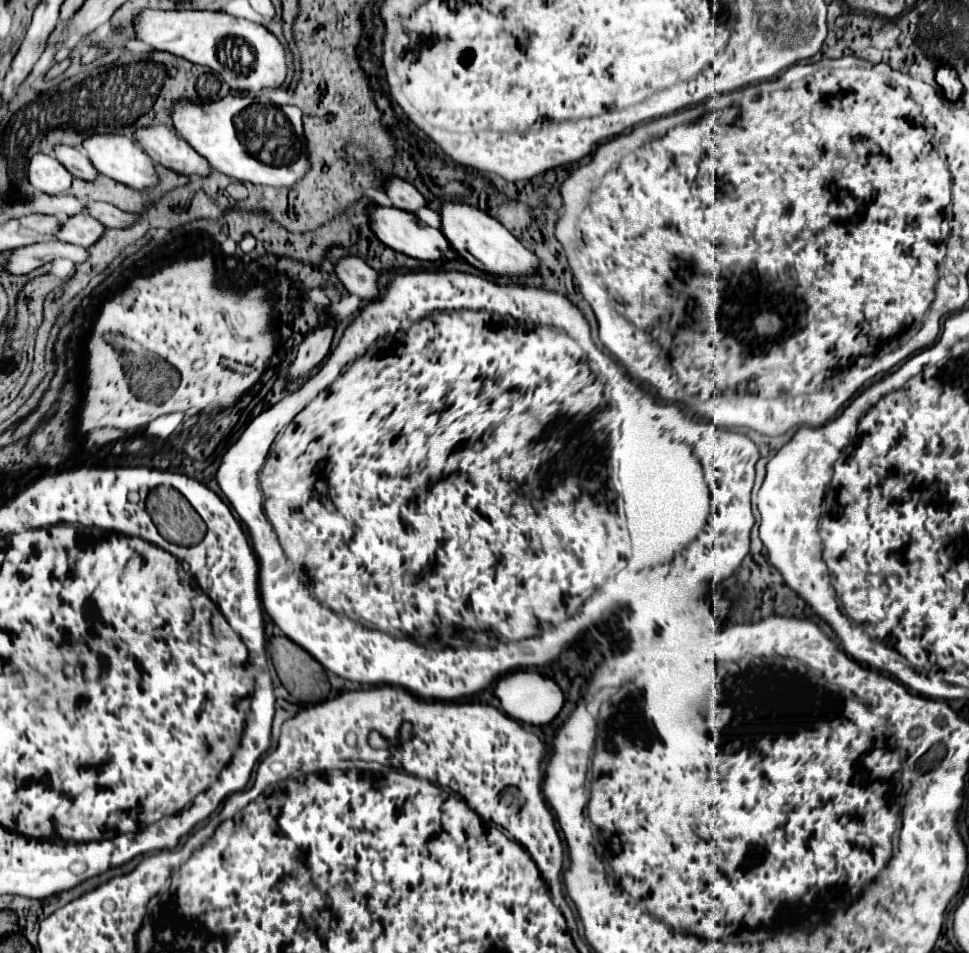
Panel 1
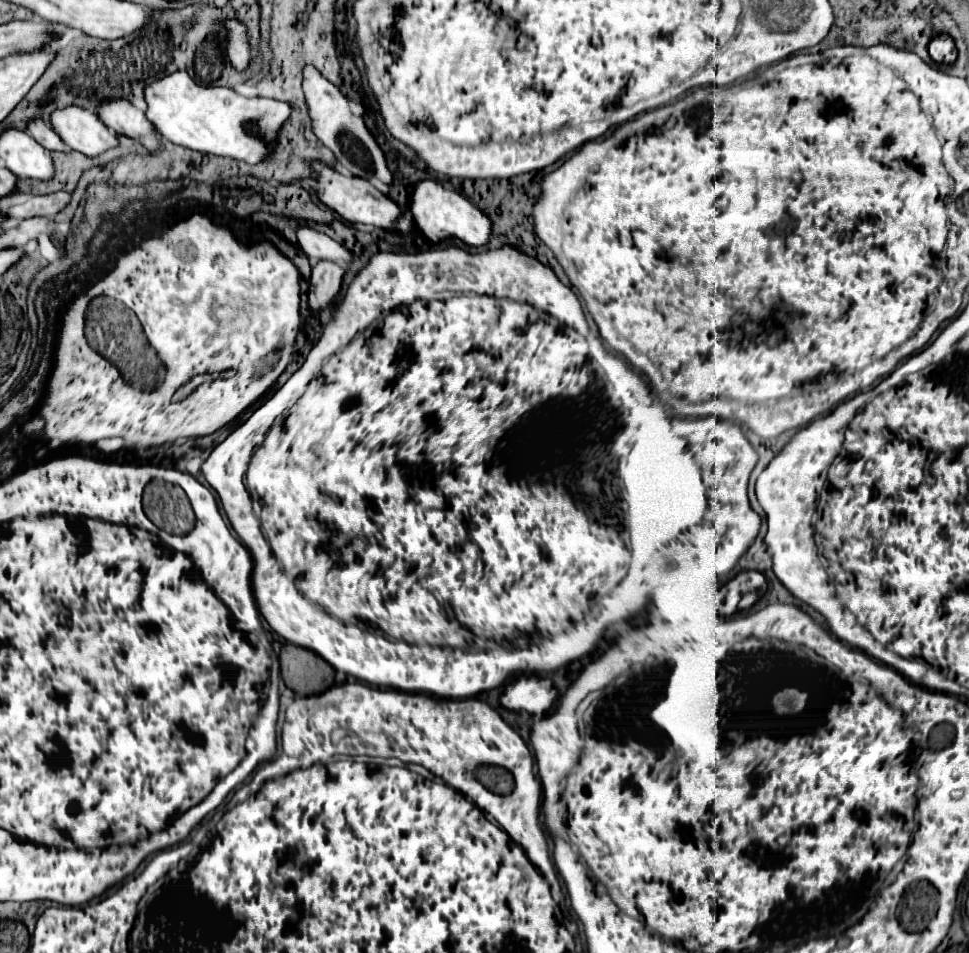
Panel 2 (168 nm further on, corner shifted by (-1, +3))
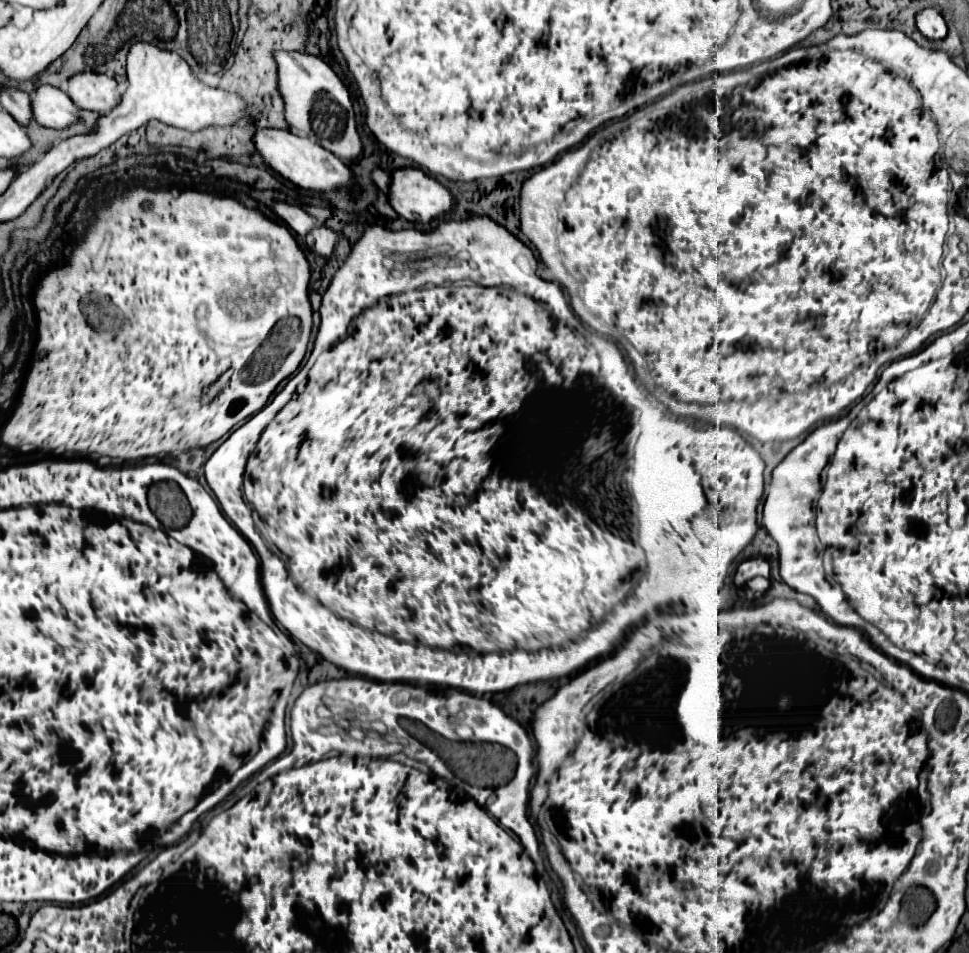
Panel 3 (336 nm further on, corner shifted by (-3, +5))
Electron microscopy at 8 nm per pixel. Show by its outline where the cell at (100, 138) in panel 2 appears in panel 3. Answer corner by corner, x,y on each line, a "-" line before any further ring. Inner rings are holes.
37,86
31,96
33,120
47,128
65,128
79,118
79,108
55,86

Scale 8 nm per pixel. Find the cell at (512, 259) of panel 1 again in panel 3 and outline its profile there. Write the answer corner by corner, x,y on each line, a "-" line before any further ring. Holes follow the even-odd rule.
397,168
391,172
391,184
389,184
389,204
391,208
403,216
405,220
413,224
429,224
431,220
439,218
443,212
449,212
453,206
451,192
441,186
437,180
427,176
425,172
417,168

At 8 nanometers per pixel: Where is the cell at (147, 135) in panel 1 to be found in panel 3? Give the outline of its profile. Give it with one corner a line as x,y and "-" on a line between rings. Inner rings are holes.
77,72
67,82
67,94
73,104
93,112
109,112
117,106
119,94
115,88
115,78
95,72

